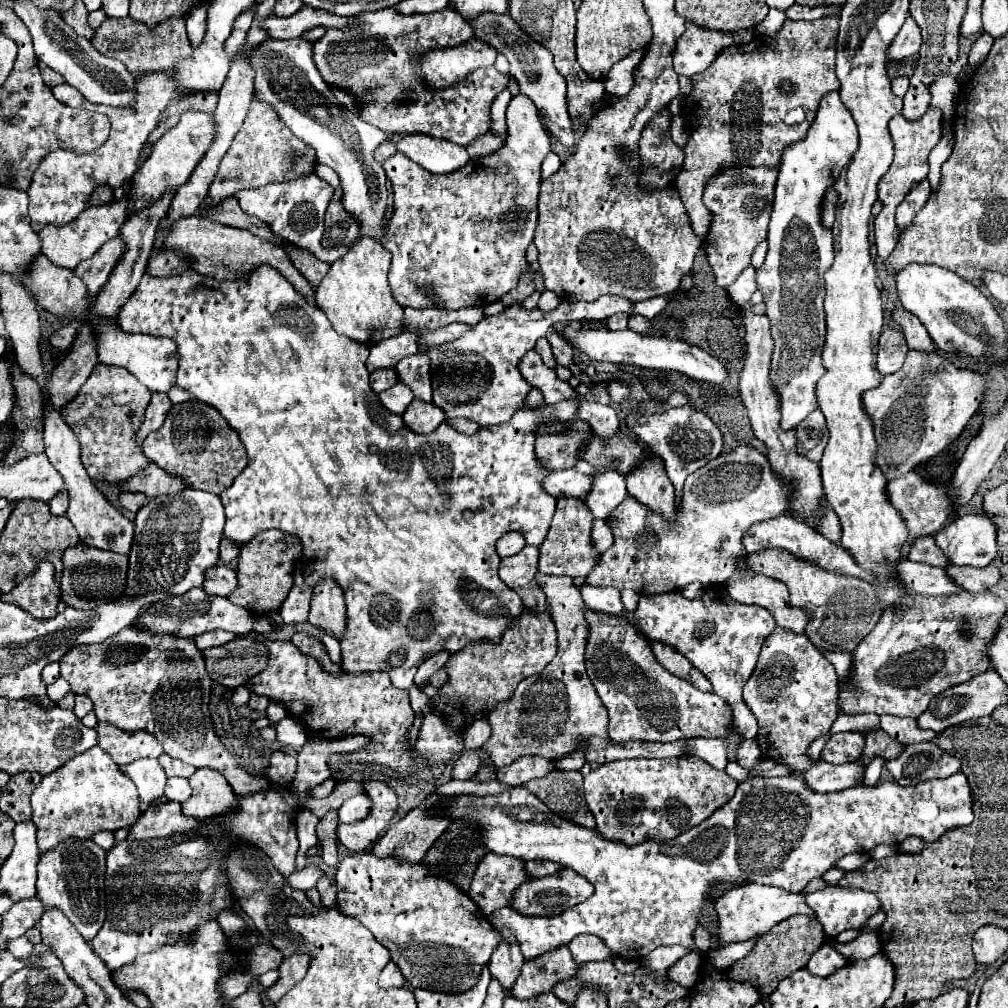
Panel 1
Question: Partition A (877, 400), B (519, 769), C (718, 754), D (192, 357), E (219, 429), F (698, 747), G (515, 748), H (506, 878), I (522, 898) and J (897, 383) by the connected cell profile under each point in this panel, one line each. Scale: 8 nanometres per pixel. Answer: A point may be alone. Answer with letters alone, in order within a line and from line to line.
A J
B
C F
D
E
G
H
I

